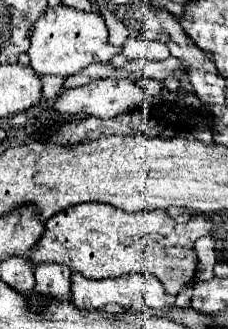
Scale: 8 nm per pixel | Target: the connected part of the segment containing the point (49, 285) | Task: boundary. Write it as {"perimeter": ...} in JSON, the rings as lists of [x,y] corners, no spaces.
{"perimeter":[[[41,263],[35,267],[35,291],[55,299],[71,299],[71,269],[57,263]]]}

